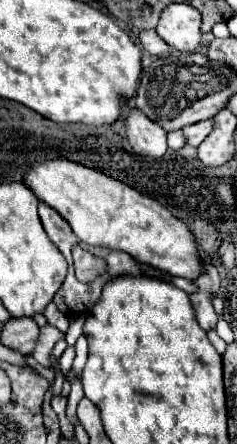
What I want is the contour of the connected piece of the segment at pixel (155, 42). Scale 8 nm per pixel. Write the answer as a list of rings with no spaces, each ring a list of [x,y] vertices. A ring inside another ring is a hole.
[[[146,29],[146,31],[140,31],[138,33],[138,39],[142,43],[142,47],[154,55],[154,57],[166,57],[172,53],[172,49],[158,37],[158,33],[154,29]]]

